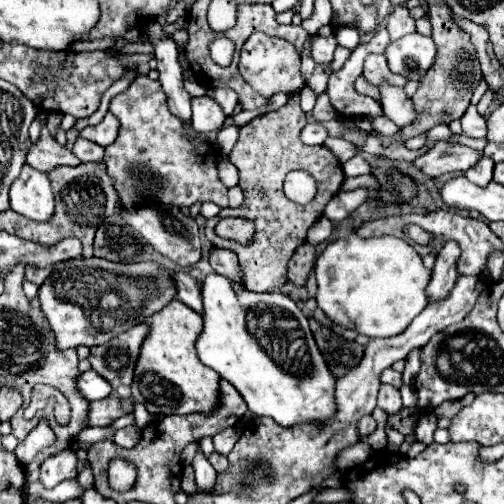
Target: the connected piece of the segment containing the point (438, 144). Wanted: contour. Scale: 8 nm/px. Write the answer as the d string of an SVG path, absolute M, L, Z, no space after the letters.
M440 124L426 132L426 144L430 150L414 160L414 166L422 170L430 178L438 178L448 172L466 172L474 166L482 152L466 148L462 144L454 144L452 130L446 124Z

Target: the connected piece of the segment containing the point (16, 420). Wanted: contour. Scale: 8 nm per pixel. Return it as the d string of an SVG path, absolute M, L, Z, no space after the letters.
M16 412L16 414L12 416L10 424L12 424L12 434L18 438L18 442L22 442L22 440L26 438L26 434L28 434L38 422L36 422L36 420L24 420L24 418L22 418L22 412Z

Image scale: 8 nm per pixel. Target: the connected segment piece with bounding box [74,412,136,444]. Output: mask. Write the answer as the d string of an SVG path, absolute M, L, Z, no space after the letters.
M130 412L128 416L120 416L118 420L114 420L110 426L106 426L106 428L84 428L84 430L80 430L80 434L74 438L74 444L94 444L94 442L98 442L98 440L112 440L114 438L114 434L120 430L120 428L124 428L124 426L132 426L132 424L136 424L136 418L134 418L134 414Z

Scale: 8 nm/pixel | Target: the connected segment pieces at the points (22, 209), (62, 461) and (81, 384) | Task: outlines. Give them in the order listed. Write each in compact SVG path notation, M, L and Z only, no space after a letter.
M24 164L10 188L10 208L30 220L48 220L54 214L54 194L48 176Z
M68 450L46 458L44 464L40 466L40 482L46 488L54 488L62 480L74 478L76 476L76 462L78 462L76 454L68 452Z
M88 370L88 372L82 372L76 380L76 388L82 396L86 396L88 402L94 402L94 400L102 400L106 396L112 394L112 386L102 378L98 376L94 370Z

